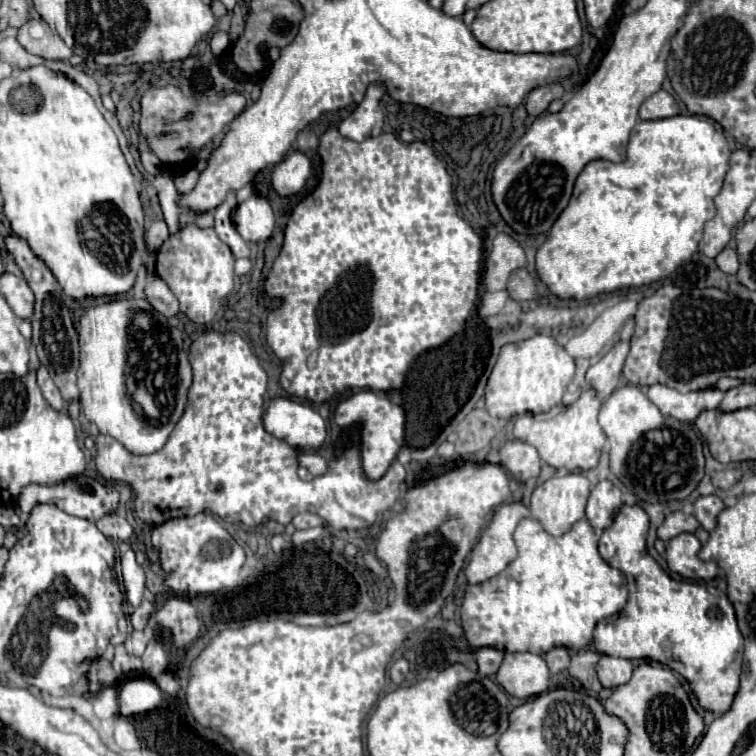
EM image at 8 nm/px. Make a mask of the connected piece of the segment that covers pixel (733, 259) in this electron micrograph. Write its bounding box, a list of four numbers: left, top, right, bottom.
[716,247,738,275]

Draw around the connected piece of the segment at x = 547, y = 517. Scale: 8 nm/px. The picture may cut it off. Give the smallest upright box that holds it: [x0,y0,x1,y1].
[530,473,590,535]

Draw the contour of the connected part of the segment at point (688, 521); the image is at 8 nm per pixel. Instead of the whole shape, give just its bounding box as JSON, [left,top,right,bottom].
[658,511,698,541]

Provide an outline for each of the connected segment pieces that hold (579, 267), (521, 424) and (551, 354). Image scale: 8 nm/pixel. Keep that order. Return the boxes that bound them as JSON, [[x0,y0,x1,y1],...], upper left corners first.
[[536,115,730,299],[512,389,606,471],[486,335,574,419]]

